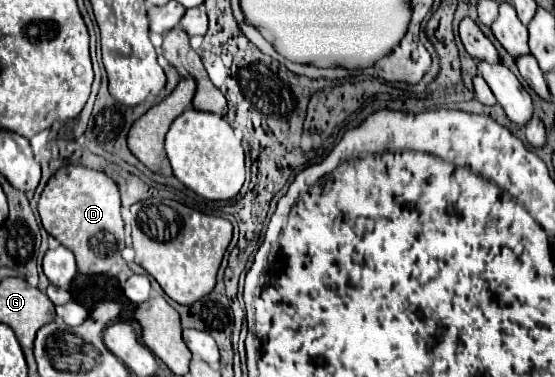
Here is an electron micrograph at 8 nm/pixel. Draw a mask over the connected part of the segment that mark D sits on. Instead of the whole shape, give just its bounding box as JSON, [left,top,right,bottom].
[38,165,124,273]

